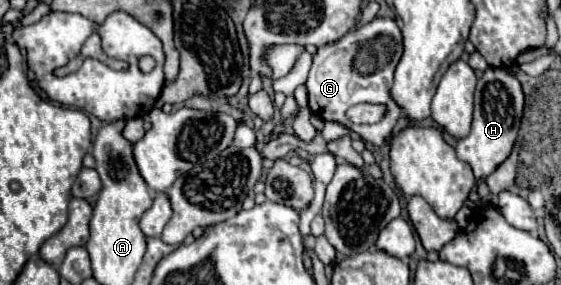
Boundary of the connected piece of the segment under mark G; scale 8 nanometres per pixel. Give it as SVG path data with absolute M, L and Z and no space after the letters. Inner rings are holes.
M375 17L359 31L349 31L341 41L321 47L313 57L313 67L307 79L309 109L323 121L337 121L355 131L365 143L383 147L389 143L391 131L401 117L401 109L391 99L389 89L393 83L393 71L401 59L401 31L393 19ZM357 103L381 103L387 107L385 117L375 125L355 125L345 117L345 111Z

